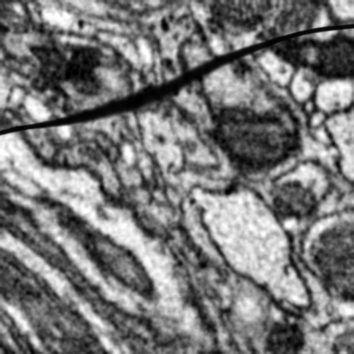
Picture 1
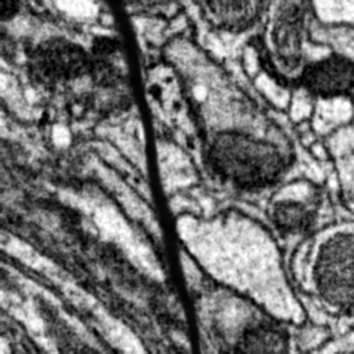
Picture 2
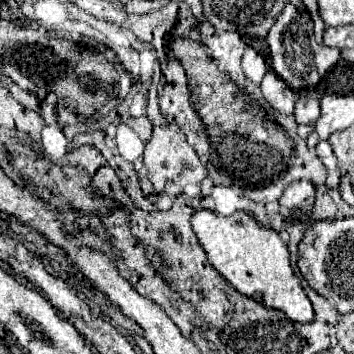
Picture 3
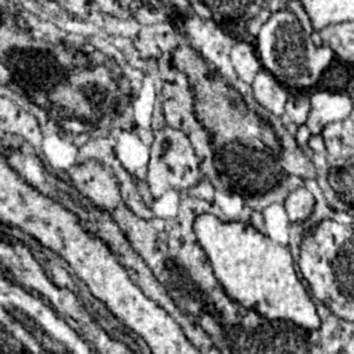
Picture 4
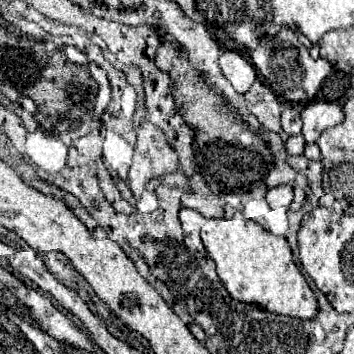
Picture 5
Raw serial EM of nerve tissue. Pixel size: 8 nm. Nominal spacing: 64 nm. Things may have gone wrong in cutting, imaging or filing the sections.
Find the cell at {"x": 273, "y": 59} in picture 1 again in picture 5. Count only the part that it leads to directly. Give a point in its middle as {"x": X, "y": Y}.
{"x": 265, "y": 106}

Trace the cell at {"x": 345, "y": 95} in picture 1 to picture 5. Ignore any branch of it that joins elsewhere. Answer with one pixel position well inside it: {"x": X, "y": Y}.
{"x": 318, "y": 116}

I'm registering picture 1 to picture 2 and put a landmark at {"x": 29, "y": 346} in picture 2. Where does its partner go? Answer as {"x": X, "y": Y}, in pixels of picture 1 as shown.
{"x": 22, "y": 346}

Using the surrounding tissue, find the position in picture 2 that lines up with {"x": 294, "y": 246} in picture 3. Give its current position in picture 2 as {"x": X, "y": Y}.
{"x": 283, "y": 249}

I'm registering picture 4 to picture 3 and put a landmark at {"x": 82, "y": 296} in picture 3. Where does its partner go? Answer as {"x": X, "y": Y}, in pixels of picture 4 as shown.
{"x": 88, "y": 302}

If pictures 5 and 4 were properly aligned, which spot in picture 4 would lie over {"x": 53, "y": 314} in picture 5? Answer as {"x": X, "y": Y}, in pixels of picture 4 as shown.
{"x": 51, "y": 322}

